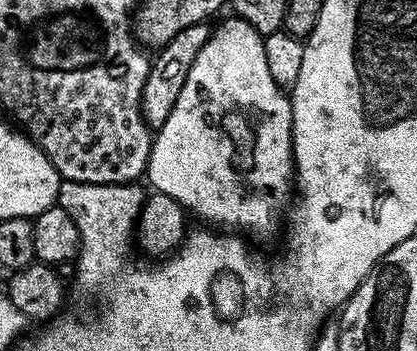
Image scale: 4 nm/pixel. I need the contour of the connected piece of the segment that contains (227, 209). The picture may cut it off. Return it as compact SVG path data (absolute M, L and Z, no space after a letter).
M229 16L226 22L221 22L210 33L207 44L199 50L199 56L195 58L195 64L191 66L191 72L187 74L187 80L183 84L183 92L179 92L179 100L175 100L175 108L171 108L171 116L156 131L153 139L153 147L149 153L149 168L147 179L154 191L173 197L179 204L185 207L190 215L198 214L202 223L213 228L236 228L238 231L250 230L253 234L269 234L281 222L281 213L290 205L289 197L295 194L295 171L293 168L293 103L290 95L271 78L267 64L267 52L265 51L265 39L256 28L247 24L247 20L236 16Z

